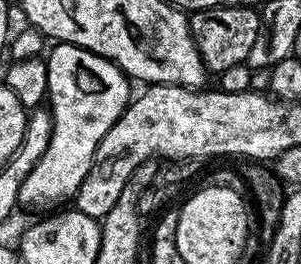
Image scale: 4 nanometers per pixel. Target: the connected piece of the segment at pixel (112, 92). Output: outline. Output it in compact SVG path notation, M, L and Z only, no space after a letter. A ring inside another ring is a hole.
M56 43L51 47L52 50L47 50L46 60L47 104L52 115L52 134L46 151L42 151L42 159L34 163L34 171L30 171L22 187L18 187L16 203L21 210L56 211L67 206L90 171L98 143L102 143L106 131L114 127L130 104L130 78L113 61L107 61L102 55L94 55L77 45Z

